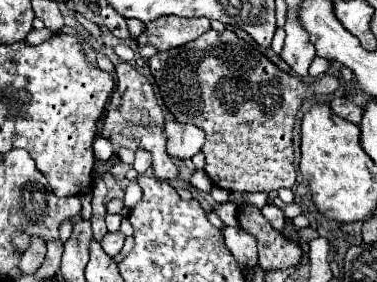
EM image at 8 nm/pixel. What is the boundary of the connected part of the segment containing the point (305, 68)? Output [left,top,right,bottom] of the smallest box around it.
[281,17,315,79]

